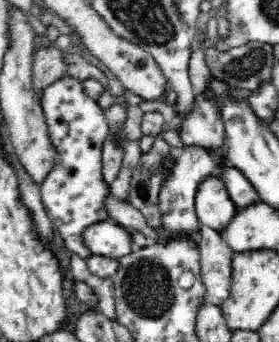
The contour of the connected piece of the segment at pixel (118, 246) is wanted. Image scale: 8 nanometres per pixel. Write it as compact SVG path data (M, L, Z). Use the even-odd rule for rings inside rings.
M111 220L86 227L83 232L83 243L92 255L116 260L132 253L130 231Z

